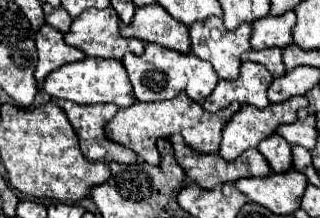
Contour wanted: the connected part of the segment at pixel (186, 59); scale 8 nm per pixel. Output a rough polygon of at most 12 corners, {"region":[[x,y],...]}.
{"region":[[146,43],[122,63],[138,101],[186,91],[202,103],[218,83],[194,53]]}

